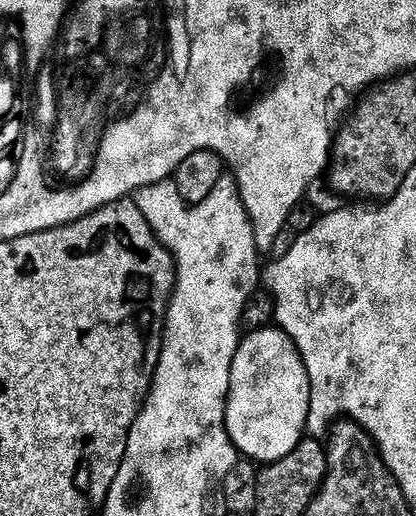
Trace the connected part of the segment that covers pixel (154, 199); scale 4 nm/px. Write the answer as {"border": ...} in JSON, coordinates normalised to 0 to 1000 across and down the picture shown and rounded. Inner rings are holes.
{"border":[[[536,345],[493,388],[457,399],[435,380],[423,355],[368,359],[368,372],[349,372],[349,426],[370,457],[401,483],[421,514],[421,556],[397,612],[397,647],[377,729],[394,721],[522,721],[526,736],[553,729],[570,669],[584,657],[579,618],[589,595],[618,558],[618,494],[623,483],[599,413],[579,391],[563,351]]]}

